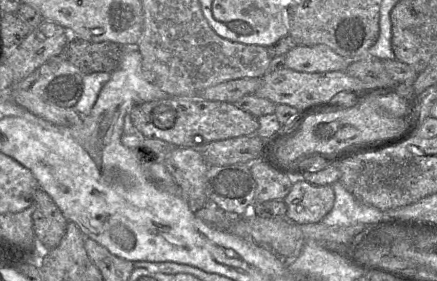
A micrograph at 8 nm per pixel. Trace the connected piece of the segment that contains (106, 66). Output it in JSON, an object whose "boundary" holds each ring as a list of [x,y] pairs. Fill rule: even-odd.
{"boundary":[[[70,38],[61,56],[83,75],[95,72],[115,71],[121,63],[123,46],[112,42],[90,42],[80,38]]]}

